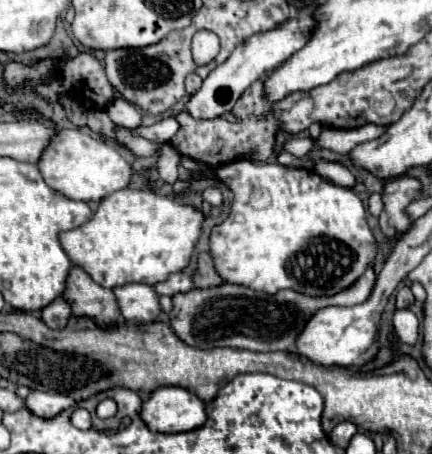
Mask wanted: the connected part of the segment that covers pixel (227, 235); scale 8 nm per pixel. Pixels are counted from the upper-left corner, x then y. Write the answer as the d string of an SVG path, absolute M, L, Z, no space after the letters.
M234 160L230 164L224 164L216 170L218 178L224 180L224 184L234 192L234 202L232 202L232 212L230 216L212 230L210 236L210 254L214 256L216 262L216 270L222 276L224 282L230 284L242 284L248 286L252 290L260 290L266 294L276 294L278 290L284 288L292 288L292 290L300 290L302 294L336 294L340 290L344 290L344 286L350 286L356 278L360 278L360 274L364 274L364 270L372 264L374 256L376 256L376 240L368 228L366 222L366 210L362 200L358 198L358 194L352 188L342 188L332 184L330 180L318 176L314 170L308 168L292 168L292 166L280 166L280 164L252 164L250 160Z

